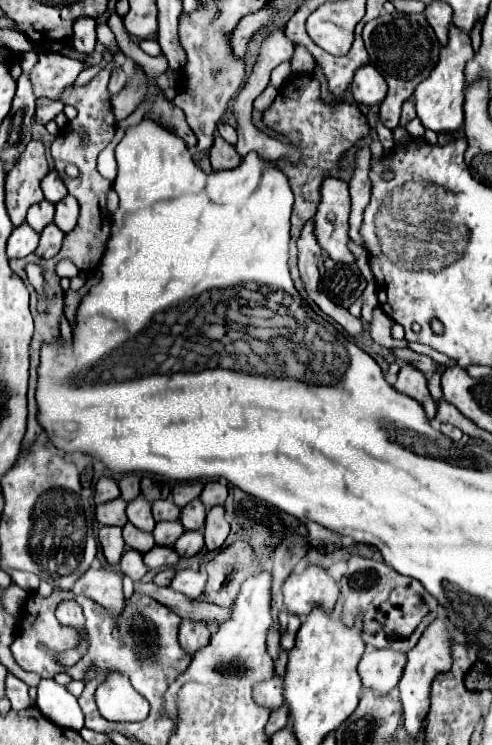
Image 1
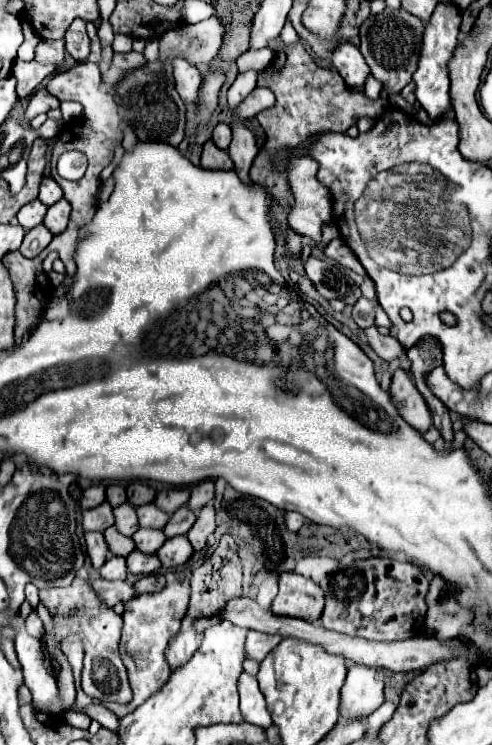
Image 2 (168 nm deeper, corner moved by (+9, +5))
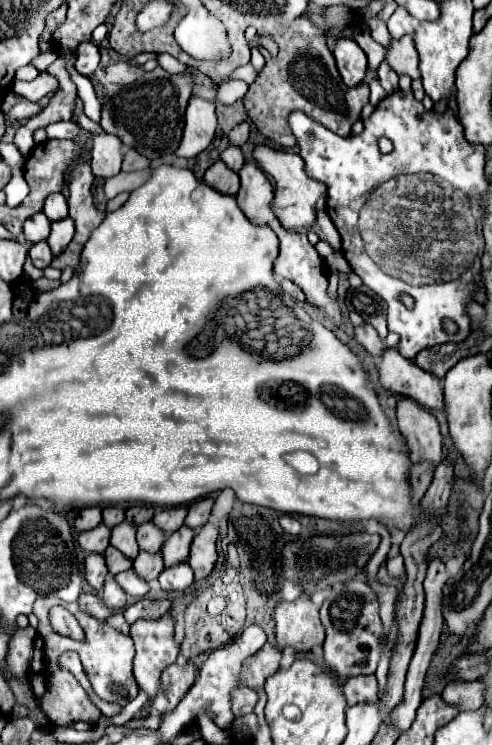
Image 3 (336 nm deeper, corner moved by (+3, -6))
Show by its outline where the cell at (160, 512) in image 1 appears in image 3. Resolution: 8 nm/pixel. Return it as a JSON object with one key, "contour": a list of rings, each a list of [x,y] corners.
{"contour":[[[147,521],[137,529],[137,543],[139,543],[139,549],[157,553],[165,543],[165,533],[159,527],[155,527],[153,521]]]}

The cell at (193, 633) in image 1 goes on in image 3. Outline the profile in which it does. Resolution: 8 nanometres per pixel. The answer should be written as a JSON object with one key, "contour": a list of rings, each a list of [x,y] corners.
{"contour":[[[185,661],[181,665],[173,663],[165,667],[161,675],[161,691],[157,693],[157,699],[153,699],[153,703],[148,705],[147,709],[150,713],[159,715],[171,711],[183,699],[185,691],[189,691],[195,677],[197,677],[197,665],[193,661]]]}

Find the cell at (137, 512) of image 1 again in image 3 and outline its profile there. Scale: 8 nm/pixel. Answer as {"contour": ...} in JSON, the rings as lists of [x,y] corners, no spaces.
{"contour":[[[123,521],[123,523],[119,523],[119,525],[113,527],[111,545],[117,547],[123,555],[135,559],[137,553],[139,553],[139,545],[137,545],[135,533],[137,533],[137,527],[133,523],[129,523],[129,521]]]}

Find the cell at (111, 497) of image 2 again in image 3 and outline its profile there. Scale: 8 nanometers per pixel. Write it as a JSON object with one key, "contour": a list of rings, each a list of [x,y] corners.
{"contour":[[[109,505],[103,509],[103,523],[115,527],[121,521],[125,521],[125,509],[121,505]]]}

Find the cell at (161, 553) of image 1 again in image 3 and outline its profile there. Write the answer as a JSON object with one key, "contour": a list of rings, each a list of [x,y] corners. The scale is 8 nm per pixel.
{"contour":[[[133,569],[119,573],[115,579],[117,579],[117,583],[125,589],[127,595],[143,597],[143,595],[147,595],[147,591],[149,591],[149,583],[147,583],[145,579],[141,579]]]}

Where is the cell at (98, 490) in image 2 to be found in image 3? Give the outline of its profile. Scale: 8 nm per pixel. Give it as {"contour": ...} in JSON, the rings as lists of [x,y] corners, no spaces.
{"contour":[[[87,507],[87,509],[83,509],[83,511],[79,513],[75,525],[77,525],[79,531],[89,531],[89,529],[97,527],[101,521],[103,521],[103,517],[101,517],[101,507]]]}

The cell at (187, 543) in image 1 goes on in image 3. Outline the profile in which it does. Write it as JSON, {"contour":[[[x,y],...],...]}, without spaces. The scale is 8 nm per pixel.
{"contour":[[[181,561],[173,567],[163,569],[163,573],[159,575],[159,583],[161,583],[161,589],[165,591],[187,589],[193,583],[193,569],[189,567],[187,561]]]}

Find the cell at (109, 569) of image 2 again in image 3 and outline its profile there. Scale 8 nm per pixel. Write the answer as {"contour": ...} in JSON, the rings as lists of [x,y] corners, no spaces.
{"contour":[[[107,575],[105,585],[103,585],[101,599],[103,599],[109,607],[113,607],[113,609],[125,609],[127,595],[125,595],[125,591],[121,591],[121,587],[119,587],[119,583],[115,581],[113,575]]]}

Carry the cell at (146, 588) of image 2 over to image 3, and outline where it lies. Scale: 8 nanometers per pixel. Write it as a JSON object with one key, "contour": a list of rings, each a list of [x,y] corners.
{"contour":[[[143,597],[137,603],[129,605],[123,615],[129,623],[135,623],[137,619],[159,619],[169,611],[169,607],[171,607],[169,599],[147,599],[147,597]]]}

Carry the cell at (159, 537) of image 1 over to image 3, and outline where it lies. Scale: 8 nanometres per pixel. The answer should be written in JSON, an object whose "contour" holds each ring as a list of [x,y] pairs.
{"contour":[[[139,551],[139,555],[133,561],[133,569],[145,579],[157,579],[159,573],[165,569],[163,565],[163,555],[161,553],[147,553],[147,551]]]}

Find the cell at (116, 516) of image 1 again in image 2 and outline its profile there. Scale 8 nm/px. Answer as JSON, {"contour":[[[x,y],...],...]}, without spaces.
{"contour":[[[107,502],[99,504],[97,508],[85,510],[85,512],[83,512],[83,520],[81,520],[85,532],[103,532],[103,530],[107,530],[109,526],[113,526],[113,522],[115,522],[115,518],[113,518],[113,508],[111,508]]]}

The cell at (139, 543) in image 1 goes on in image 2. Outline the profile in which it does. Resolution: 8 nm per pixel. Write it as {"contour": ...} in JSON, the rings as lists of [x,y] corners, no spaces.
{"contour":[[[113,526],[107,528],[103,532],[103,536],[105,536],[105,542],[109,546],[109,552],[115,554],[115,556],[123,556],[125,558],[127,554],[131,554],[135,550],[135,542],[131,538],[127,538],[127,536],[121,536]]]}

